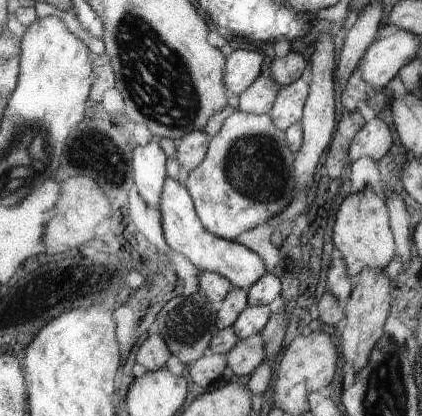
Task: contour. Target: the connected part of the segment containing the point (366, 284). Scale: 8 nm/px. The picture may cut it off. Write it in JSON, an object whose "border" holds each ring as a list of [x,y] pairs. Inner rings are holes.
{"border":[[[364,270],[360,274],[360,284],[346,306],[346,320],[338,328],[340,346],[342,346],[342,366],[344,362],[352,364],[356,372],[364,372],[372,362],[372,354],[380,340],[386,336],[386,324],[392,316],[392,278],[382,270]]]}

